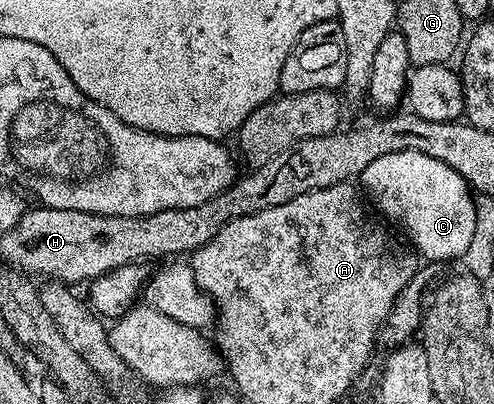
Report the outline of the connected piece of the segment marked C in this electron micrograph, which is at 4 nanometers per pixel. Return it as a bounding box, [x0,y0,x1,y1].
[362,151,478,260]

